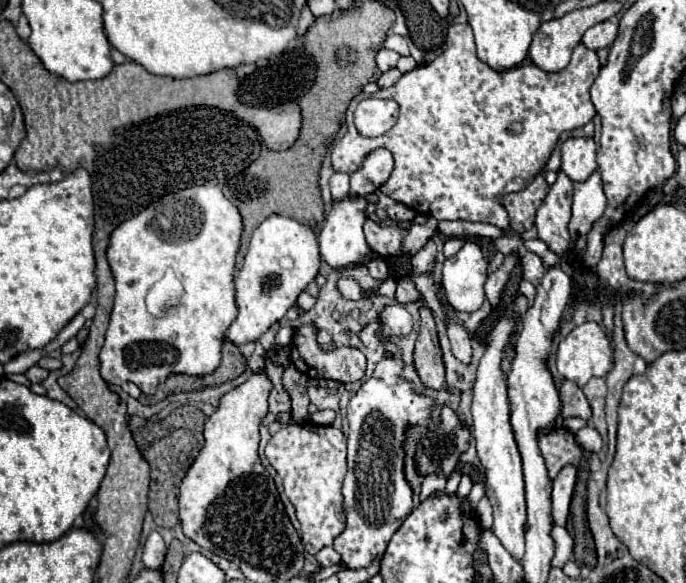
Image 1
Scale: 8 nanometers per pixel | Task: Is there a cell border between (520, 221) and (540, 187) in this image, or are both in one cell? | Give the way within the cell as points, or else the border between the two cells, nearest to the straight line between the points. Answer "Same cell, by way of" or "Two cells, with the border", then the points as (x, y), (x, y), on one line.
Same cell, by way of (523, 217), (527, 203)

